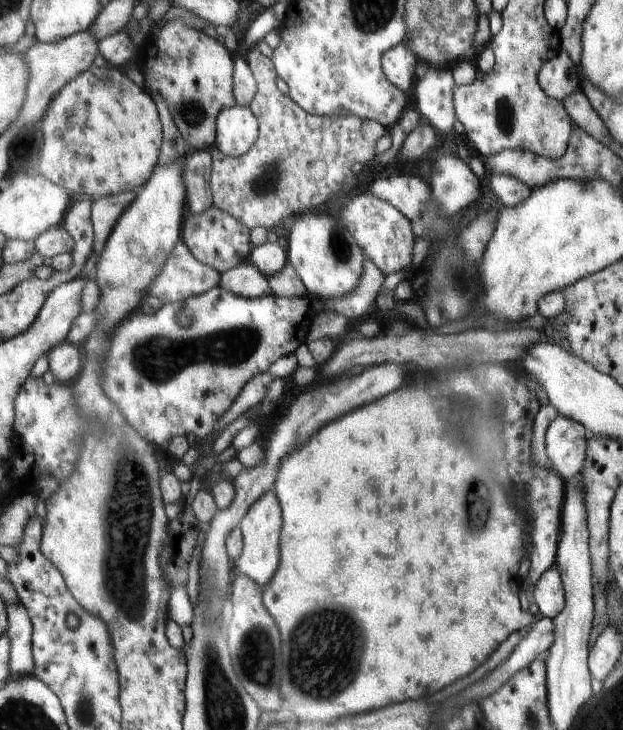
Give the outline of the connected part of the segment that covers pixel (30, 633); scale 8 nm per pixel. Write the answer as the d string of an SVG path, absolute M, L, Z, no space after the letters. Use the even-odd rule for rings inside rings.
M20 596L19 603L10 602L11 669L14 678L35 674L35 622Z

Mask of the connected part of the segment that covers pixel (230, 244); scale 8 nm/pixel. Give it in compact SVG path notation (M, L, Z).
M213 206L204 214L188 215L183 236L198 260L223 273L247 261L253 249L250 231L238 219Z

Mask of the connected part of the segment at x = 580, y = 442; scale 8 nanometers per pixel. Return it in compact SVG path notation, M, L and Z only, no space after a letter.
M558 416L545 432L549 466L569 481L583 470L587 460L588 432L582 423Z

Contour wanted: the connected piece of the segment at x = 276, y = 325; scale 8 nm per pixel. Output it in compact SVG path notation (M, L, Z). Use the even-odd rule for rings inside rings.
M365 259L359 285L352 294L341 299L324 301L315 299L310 294L304 298L286 298L272 293L258 298L244 298L218 285L200 296L190 297L179 303L165 304L156 314L134 312L113 333L113 345L103 369L105 389L120 406L127 421L144 438L157 446L168 446L166 444L169 444L170 440L180 435L210 436L213 434L214 424L234 404L235 398L246 385L260 373L266 373L268 367L280 356L292 354L304 342L316 312L331 311L338 312L347 319L362 318L372 310L383 280L382 271L371 260ZM188 306L196 308L196 326L190 330L178 322L180 312Z

